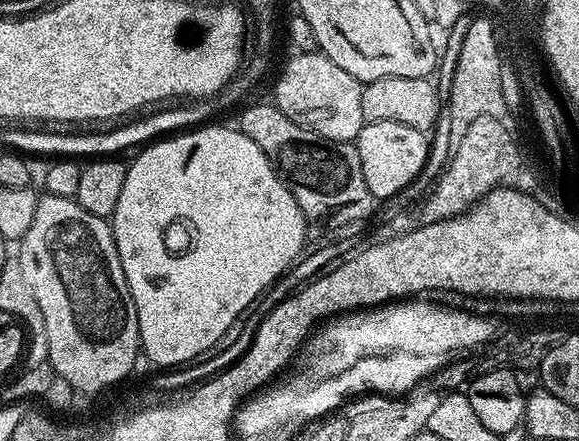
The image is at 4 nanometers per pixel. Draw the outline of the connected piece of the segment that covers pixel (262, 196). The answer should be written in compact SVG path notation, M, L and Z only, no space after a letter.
M201 125L196 129L174 134L172 137L158 138L141 150L139 157L135 157L128 164L123 189L119 192L119 205L115 205L115 213L111 216L119 261L123 273L127 277L131 297L135 301L135 313L141 334L141 351L144 358L146 355L151 362L158 363L161 369L179 368L212 352L229 334L231 325L236 319L298 262L299 256L302 254L301 246L305 243L307 224L303 213L299 209L295 197L286 189L285 183L273 170L263 149L259 149L259 145L255 145L255 141L251 141L251 137L244 135L236 126L211 126L213 125Z

